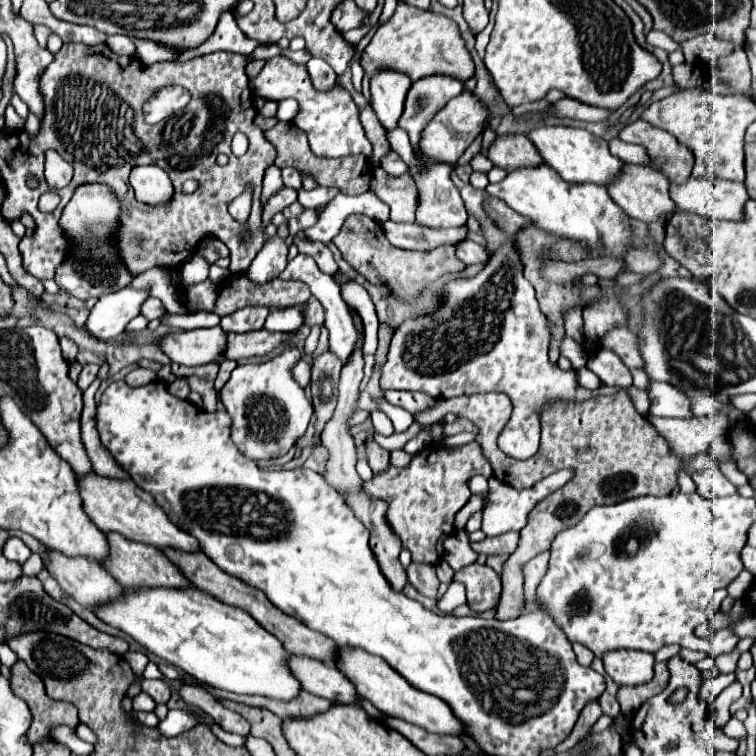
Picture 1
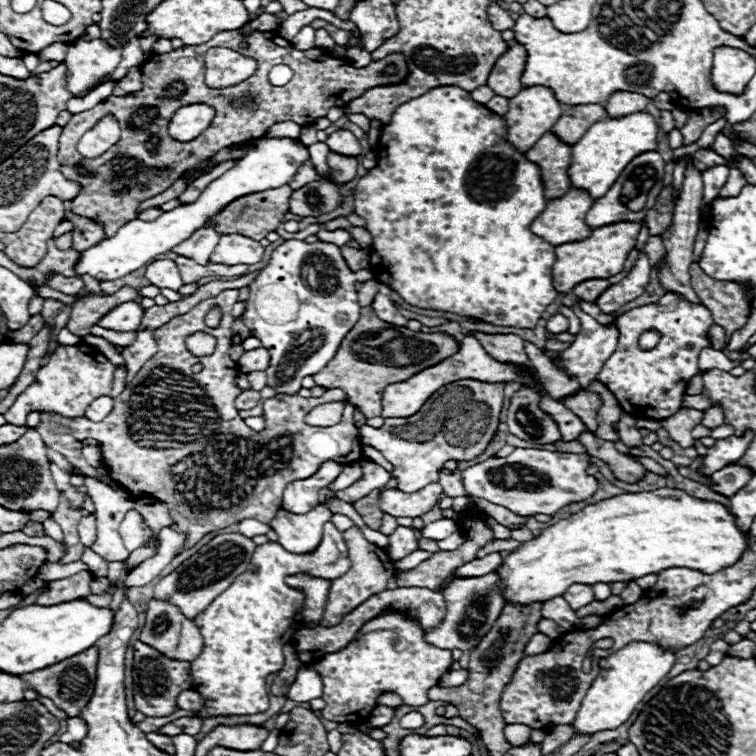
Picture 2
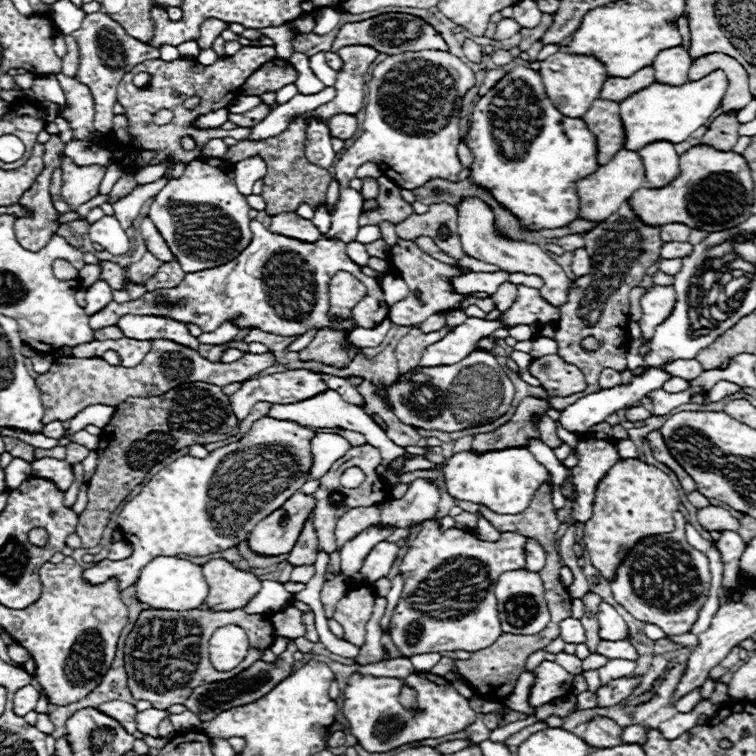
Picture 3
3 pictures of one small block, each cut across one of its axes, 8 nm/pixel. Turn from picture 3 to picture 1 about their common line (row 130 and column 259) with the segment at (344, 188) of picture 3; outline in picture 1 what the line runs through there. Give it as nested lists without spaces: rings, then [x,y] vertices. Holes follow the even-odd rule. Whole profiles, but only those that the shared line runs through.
[[[288,344],[278,356],[266,362],[248,362],[234,368],[230,380],[224,384],[220,398],[232,416],[232,442],[252,460],[284,456],[296,440],[306,432],[312,404],[306,392],[296,384],[290,370],[300,360],[294,344]]]

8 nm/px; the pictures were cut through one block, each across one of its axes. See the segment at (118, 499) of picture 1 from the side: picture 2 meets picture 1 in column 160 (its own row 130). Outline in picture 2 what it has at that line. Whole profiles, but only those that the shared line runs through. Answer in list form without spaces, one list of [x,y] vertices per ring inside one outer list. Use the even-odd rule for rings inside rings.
[[[530,86],[524,88],[520,94],[510,98],[510,108],[504,114],[508,122],[508,142],[512,142],[520,152],[528,152],[540,138],[546,134],[560,118],[562,104],[556,100],[554,90],[548,86]]]

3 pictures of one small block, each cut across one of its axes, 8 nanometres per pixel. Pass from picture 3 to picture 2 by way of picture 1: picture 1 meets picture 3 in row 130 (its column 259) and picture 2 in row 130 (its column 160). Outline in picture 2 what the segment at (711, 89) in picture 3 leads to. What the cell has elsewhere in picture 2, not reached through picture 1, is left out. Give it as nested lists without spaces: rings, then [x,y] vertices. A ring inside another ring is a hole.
[[[634,112],[632,116],[622,118],[606,118],[592,124],[590,130],[582,136],[582,140],[572,146],[572,162],[568,168],[572,186],[586,190],[592,198],[604,196],[618,180],[622,170],[628,166],[628,162],[632,162],[642,152],[658,148],[656,136],[658,124],[656,118],[648,112]]]

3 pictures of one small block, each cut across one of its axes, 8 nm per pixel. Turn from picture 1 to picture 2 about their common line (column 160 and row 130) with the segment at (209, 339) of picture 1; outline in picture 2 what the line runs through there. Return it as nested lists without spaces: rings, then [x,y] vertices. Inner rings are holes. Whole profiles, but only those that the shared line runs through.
[[[336,130],[328,136],[326,140],[328,148],[338,154],[348,154],[348,156],[358,156],[362,152],[360,140],[350,132],[350,130]]]

